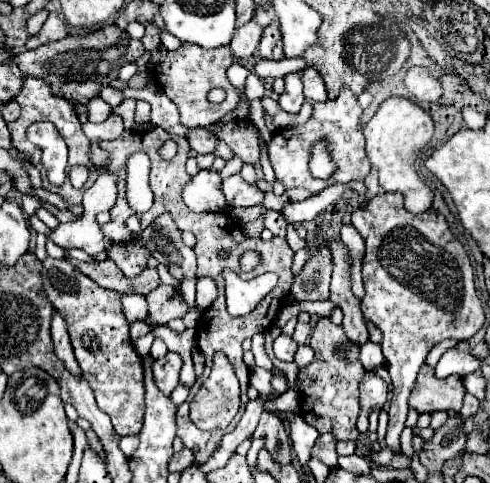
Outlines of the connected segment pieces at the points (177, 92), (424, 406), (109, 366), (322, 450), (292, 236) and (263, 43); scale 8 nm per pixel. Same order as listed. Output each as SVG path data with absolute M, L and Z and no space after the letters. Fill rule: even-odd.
M182 42L182 46L178 50L168 52L166 58L158 66L152 68L152 76L158 82L158 86L164 90L164 94L178 106L180 122L184 126L206 128L206 126L218 122L228 112L232 112L240 102L238 90L226 78L226 70L232 62L234 62L234 56L232 56L230 46L222 46L222 48L216 48L216 50L204 50L200 46L192 46L188 42ZM212 88L224 88L226 100L220 102L220 104L208 102L206 96Z
M422 366L420 374L414 382L412 394L408 398L408 406L418 410L420 414L446 410L446 412L460 412L462 398L466 390L460 376L436 378L434 368Z
M46 258L42 262L42 280L48 300L68 324L76 360L82 368L84 378L94 390L100 410L110 416L114 432L118 436L140 434L144 420L142 360L132 346L128 322L120 304L120 294L98 286L94 280L74 268L68 258Z
M322 434L320 438L318 438L318 442L316 442L316 446L314 446L314 450L312 450L312 456L316 456L316 458L320 458L326 466L336 466L336 458L338 458L338 454L336 454L336 438L332 436L332 434Z
M293 224L287 227L286 240L294 252L306 247L306 240L299 237Z
M274 22L274 24L270 24L270 26L264 28L264 34L262 34L262 40L260 40L260 46L258 46L258 54L262 58L268 58L268 60L280 60L280 58L284 58L278 22Z

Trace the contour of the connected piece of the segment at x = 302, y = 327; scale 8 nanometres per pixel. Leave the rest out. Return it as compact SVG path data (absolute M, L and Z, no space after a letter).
M298 322L298 324L296 324L296 330L294 330L294 340L296 340L298 344L306 344L310 332L312 332L312 326L310 326L308 322Z

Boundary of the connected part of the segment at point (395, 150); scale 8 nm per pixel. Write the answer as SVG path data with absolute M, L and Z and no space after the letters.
M392 96L384 100L374 118L364 126L366 154L370 158L370 164L380 172L380 188L384 192L402 192L406 210L414 214L430 210L434 198L432 190L416 174L418 152L430 142L432 134L434 134L432 116L416 102L402 96Z

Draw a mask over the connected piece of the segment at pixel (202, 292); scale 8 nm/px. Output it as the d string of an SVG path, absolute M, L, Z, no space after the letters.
M198 278L198 294L196 294L196 304L200 308L208 308L218 296L216 282L212 278Z

